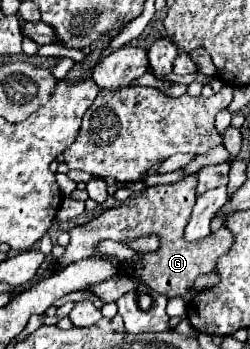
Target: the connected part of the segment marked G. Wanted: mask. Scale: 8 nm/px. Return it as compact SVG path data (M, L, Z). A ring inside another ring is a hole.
M187 175L185 179L171 183L171 185L153 185L137 193L135 197L127 199L123 205L107 209L103 215L97 219L75 227L69 231L71 239L69 245L65 247L63 257L55 259L45 271L43 279L51 277L53 273L59 273L59 269L65 269L71 263L77 263L81 259L97 255L99 241L111 239L111 241L131 241L137 237L147 237L149 233L161 237L161 249L157 253L137 253L137 259L131 263L121 263L121 269L125 271L127 277L153 287L157 293L165 297L183 297L185 301L191 301L195 295L193 291L193 281L197 275L203 273L213 273L217 259L229 251L233 245L233 235L227 231L227 227L222 226L218 231L210 233L201 241L185 241L185 225L189 221L191 209L193 209L193 199L195 199L195 185L197 179L195 175Z

